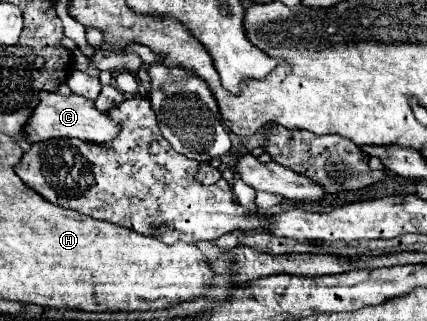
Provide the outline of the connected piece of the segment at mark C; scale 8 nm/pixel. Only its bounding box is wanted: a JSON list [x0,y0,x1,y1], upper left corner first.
[26,92,120,144]

